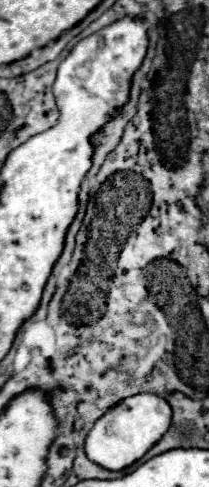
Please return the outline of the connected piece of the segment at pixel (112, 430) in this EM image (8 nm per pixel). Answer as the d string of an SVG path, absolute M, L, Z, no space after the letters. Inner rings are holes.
M138 393L126 397L114 407L110 407L94 423L94 427L86 437L86 447L84 447L86 457L104 469L122 471L132 463L136 463L168 431L170 419L172 419L172 409L164 397L154 393Z

